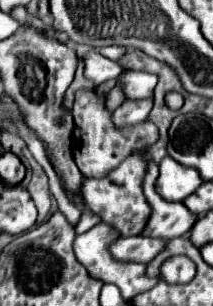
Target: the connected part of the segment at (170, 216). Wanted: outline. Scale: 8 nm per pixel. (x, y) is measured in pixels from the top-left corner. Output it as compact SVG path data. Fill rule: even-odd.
M151 160L147 164L145 180L143 180L143 194L151 206L151 216L141 230L141 236L171 240L183 236L195 224L195 216L181 204L181 202L167 202L155 192L155 178L157 178L157 164Z

